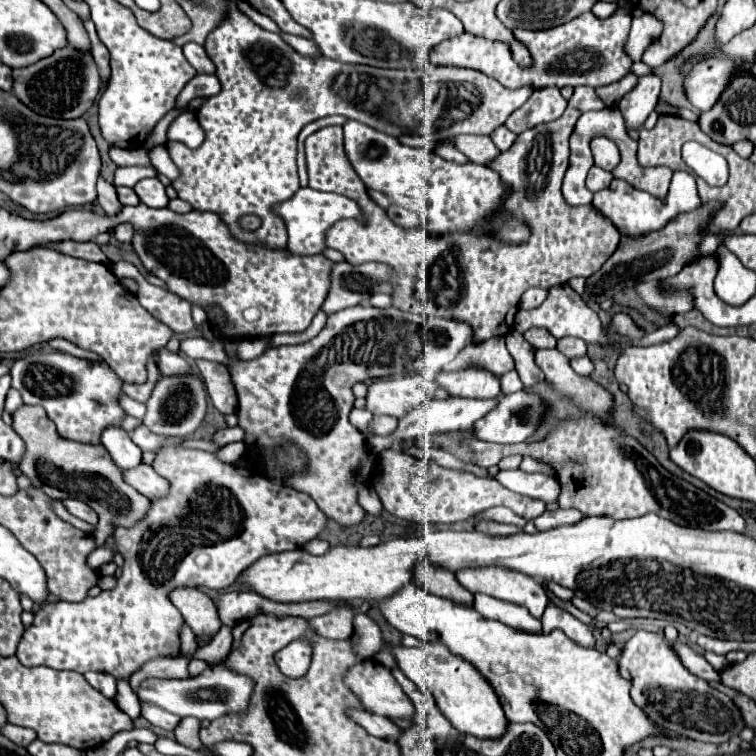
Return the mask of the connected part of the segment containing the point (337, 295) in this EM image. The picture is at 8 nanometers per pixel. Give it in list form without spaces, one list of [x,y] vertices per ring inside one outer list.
[[[339,262],[331,272],[331,290],[323,304],[323,312],[333,314],[343,308],[363,304],[377,292],[393,294],[395,286],[391,278],[393,270],[379,262],[365,262],[361,266]]]

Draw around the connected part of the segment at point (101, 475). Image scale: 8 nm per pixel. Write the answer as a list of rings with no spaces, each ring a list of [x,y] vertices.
[[[21,406],[13,414],[13,430],[23,438],[27,446],[19,468],[33,480],[33,486],[43,488],[51,498],[77,498],[97,510],[97,546],[105,544],[107,536],[111,536],[117,526],[135,526],[149,512],[149,498],[137,494],[137,490],[133,490],[133,486],[121,478],[121,468],[113,462],[113,458],[109,458],[109,452],[103,446],[91,446],[61,438],[45,410],[39,406]]]

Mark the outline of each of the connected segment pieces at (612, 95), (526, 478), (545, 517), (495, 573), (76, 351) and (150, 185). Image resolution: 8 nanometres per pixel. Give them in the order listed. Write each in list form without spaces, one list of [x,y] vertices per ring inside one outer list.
[[[627,74],[625,78],[621,78],[621,82],[613,82],[613,86],[597,88],[597,96],[605,102],[605,106],[617,106],[617,102],[635,86],[635,82],[637,82],[637,76]]]
[[[499,470],[499,474],[495,476],[505,488],[517,492],[517,494],[525,494],[531,498],[539,498],[545,504],[551,504],[557,500],[559,494],[559,486],[557,480],[553,476],[545,476],[545,474],[527,474],[523,470]]]
[[[559,508],[559,510],[553,510],[553,512],[545,510],[541,516],[537,516],[533,520],[533,524],[535,524],[537,530],[549,530],[549,528],[555,528],[555,526],[561,526],[561,524],[573,524],[581,518],[583,518],[583,514],[579,510],[561,510]]]
[[[473,568],[455,574],[461,586],[473,594],[489,594],[493,598],[525,606],[535,618],[541,618],[549,598],[539,582],[527,574],[505,568]]]
[[[55,338],[55,340],[49,340],[47,344],[49,344],[51,348],[55,348],[55,350],[61,350],[61,352],[69,352],[69,354],[73,354],[73,356],[77,356],[78,358],[85,358],[87,360],[91,360],[92,362],[101,362],[101,360],[103,360],[97,354],[83,350],[75,344],[67,340],[63,340],[63,338]]]
[[[143,178],[133,186],[133,190],[141,198],[141,202],[149,208],[165,208],[169,202],[165,186],[159,182],[159,178]]]

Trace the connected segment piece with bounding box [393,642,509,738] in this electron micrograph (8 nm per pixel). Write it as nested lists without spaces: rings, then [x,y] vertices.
[[[423,642],[421,646],[411,648],[411,656],[407,652],[407,658],[405,646],[395,646],[393,654],[403,674],[435,698],[437,708],[441,710],[441,714],[445,714],[453,728],[475,738],[501,738],[501,734],[505,734],[509,720],[501,710],[497,694],[493,686],[489,686],[489,682],[481,678],[481,672],[471,662],[465,662],[465,658],[457,658],[457,654],[453,654],[441,642]]]

